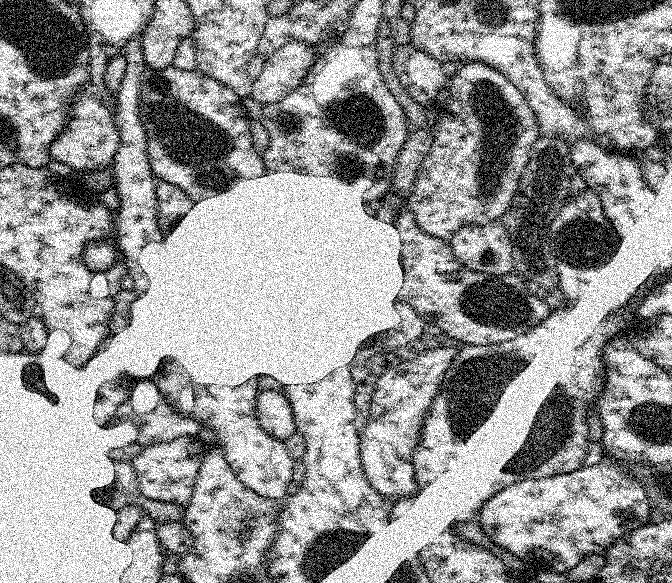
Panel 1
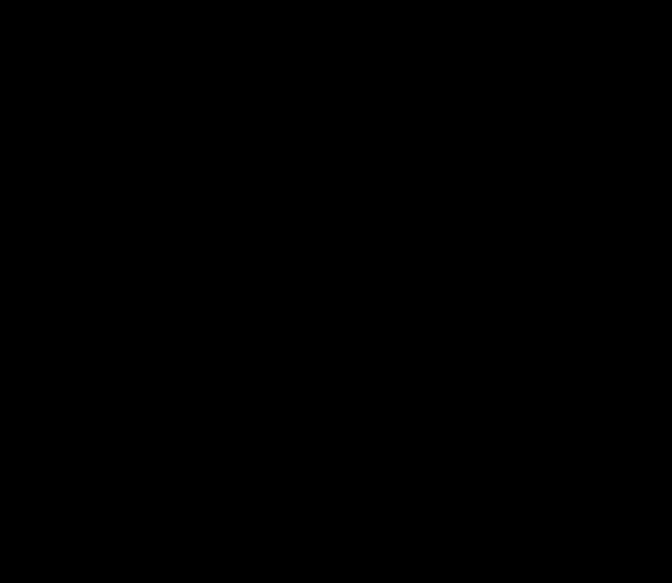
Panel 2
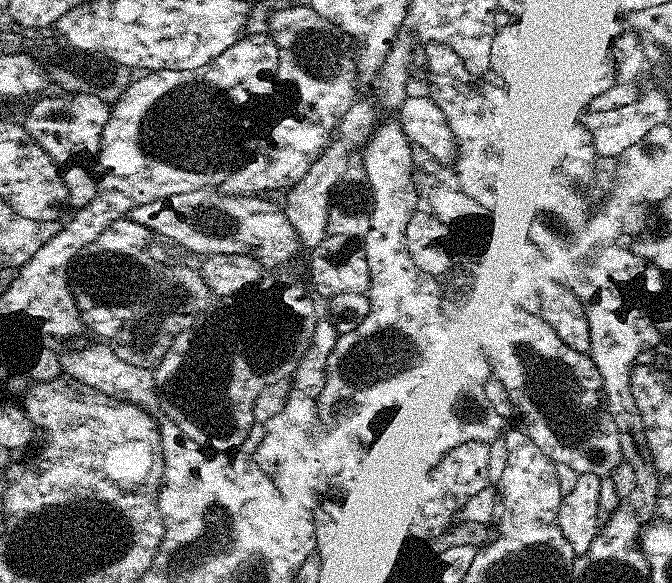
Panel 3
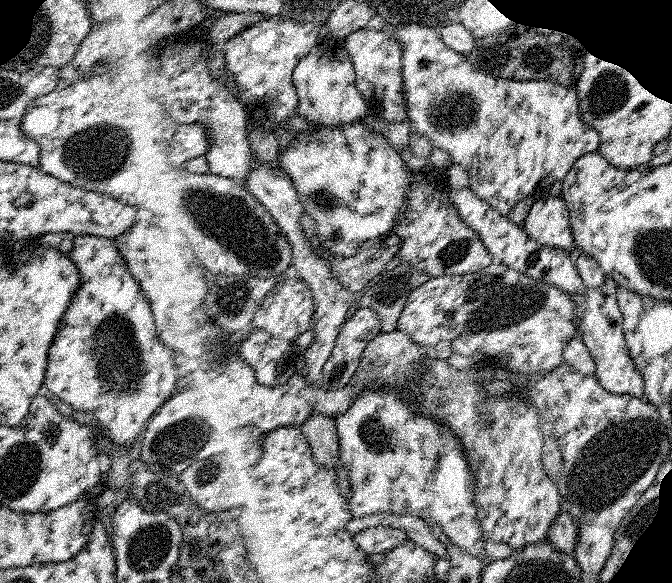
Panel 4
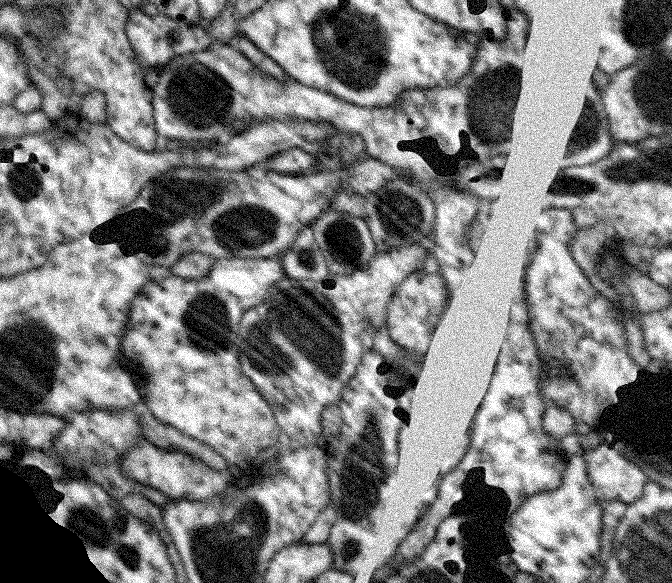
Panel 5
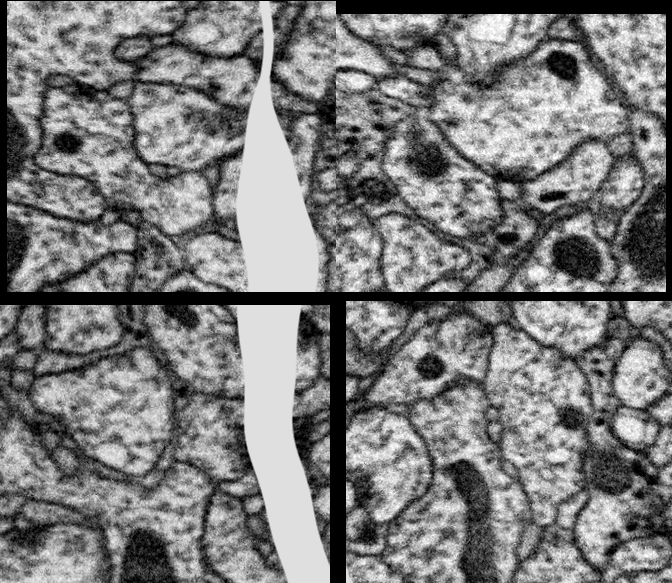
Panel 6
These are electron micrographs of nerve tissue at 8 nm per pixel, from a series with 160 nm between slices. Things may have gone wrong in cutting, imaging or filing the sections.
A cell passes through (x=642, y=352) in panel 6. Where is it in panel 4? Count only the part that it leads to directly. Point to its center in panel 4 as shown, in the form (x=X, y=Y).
(x=549, y=220)

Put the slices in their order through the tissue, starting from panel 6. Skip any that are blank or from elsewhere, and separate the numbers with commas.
6, 4, 1, 3, 5

